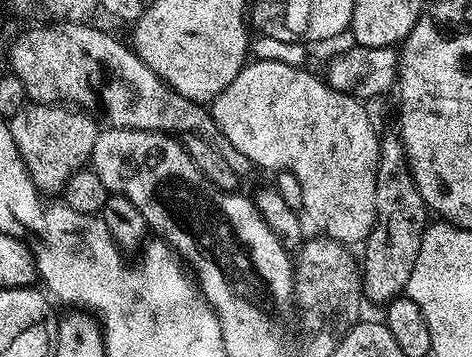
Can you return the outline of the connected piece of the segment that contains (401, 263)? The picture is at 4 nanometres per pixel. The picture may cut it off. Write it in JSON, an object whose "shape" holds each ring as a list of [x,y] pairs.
{"shape":[[[381,135],[376,179],[376,221],[372,233],[363,245],[365,248],[364,264],[362,260],[362,296],[365,301],[373,300],[374,303],[380,304],[379,306],[384,306],[407,289],[410,270],[414,270],[414,262],[418,259],[418,250],[422,246],[422,234],[429,223],[430,209],[425,206],[422,194],[418,194],[418,186],[414,182],[412,171],[408,169],[408,156],[404,153],[404,144],[400,141],[399,135]]]}

